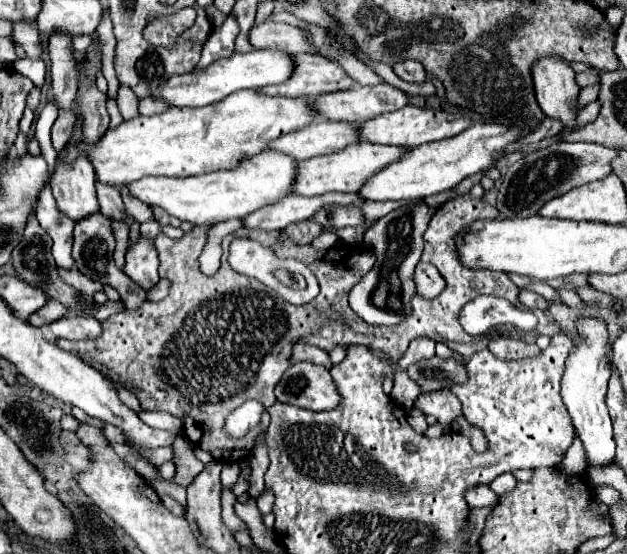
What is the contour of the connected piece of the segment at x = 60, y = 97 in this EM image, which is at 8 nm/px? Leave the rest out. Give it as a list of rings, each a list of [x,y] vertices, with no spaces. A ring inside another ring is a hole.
[[[54,32],[50,36],[48,50],[52,60],[52,98],[56,98],[58,110],[72,110],[78,90],[78,60],[72,48],[72,36]]]

